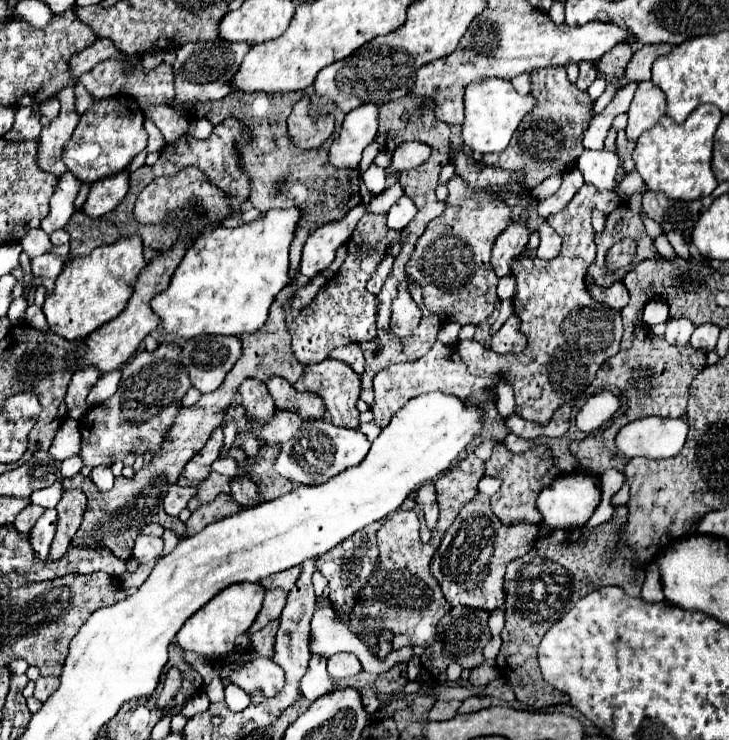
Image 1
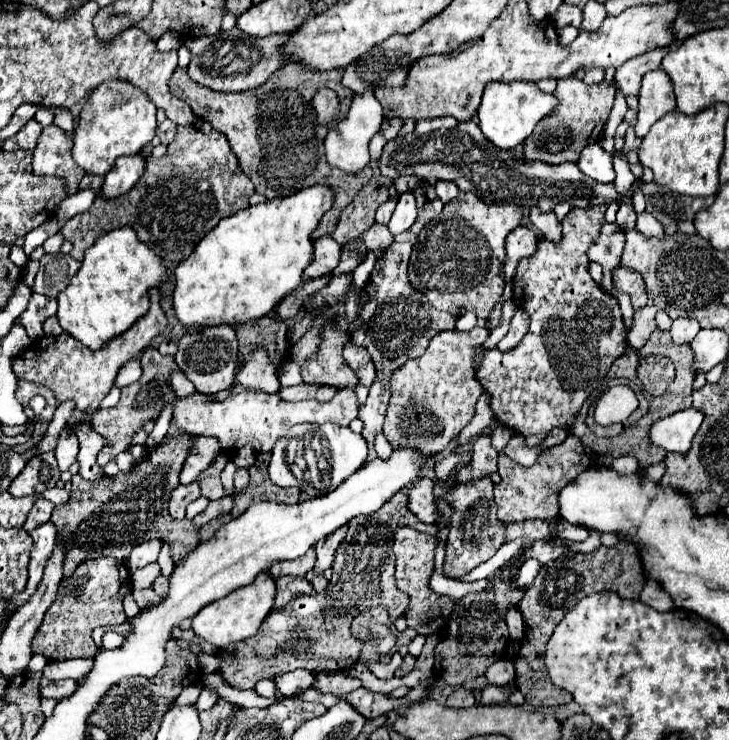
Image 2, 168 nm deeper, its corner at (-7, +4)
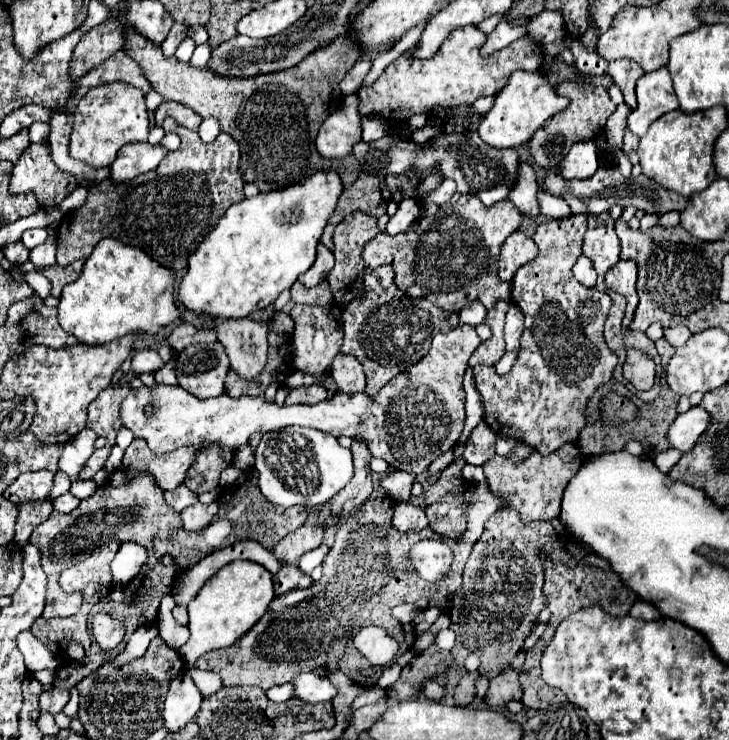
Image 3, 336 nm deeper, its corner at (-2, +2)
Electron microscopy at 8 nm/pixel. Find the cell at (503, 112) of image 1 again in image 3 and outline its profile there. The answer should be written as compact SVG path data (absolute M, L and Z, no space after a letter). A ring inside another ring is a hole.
M516 71L508 79L508 85L496 93L494 105L490 111L486 111L480 117L478 133L484 143L496 147L496 149L506 149L506 147L520 147L530 141L534 131L550 119L554 113L562 111L568 107L568 99L560 97L554 87L548 83L544 73L530 73L530 71Z

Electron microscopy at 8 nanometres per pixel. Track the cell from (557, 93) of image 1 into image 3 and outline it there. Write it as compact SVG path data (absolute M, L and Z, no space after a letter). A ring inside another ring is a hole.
M562 81L556 87L556 93L560 93L562 97L570 99L570 105L556 113L554 117L550 117L530 139L528 143L528 151L532 155L532 159L536 161L538 167L542 169L552 169L558 167L562 157L568 155L570 147L578 141L588 141L588 139L596 139L606 125L608 115L614 113L616 105L610 101L610 95L606 89L602 87L578 87L574 81Z

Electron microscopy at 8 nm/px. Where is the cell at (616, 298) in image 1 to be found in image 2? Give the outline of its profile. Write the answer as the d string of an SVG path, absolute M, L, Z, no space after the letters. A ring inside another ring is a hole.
M615 267L613 269L613 287L631 295L633 301L633 309L641 309L647 305L647 293L645 293L645 283L643 277L627 267Z

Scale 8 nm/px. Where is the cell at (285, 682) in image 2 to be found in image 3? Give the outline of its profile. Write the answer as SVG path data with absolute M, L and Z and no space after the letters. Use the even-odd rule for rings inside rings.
M298 673L290 683L294 687L294 697L306 703L330 701L336 695L336 689L328 677L322 677L318 673Z

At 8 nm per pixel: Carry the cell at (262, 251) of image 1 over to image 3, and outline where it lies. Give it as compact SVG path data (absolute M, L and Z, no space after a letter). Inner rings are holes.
M318 171L318 173L314 173L312 177L304 179L302 183L292 185L290 189L272 191L272 193L260 193L260 195L256 195L256 197L252 197L252 199L244 199L244 201L232 205L232 207L224 213L224 217L220 217L218 225L216 225L216 227L206 235L206 239L198 245L196 253L192 253L192 257L188 257L188 273L184 275L184 279L182 279L180 287L178 287L178 299L180 299L180 303L182 303L186 309L190 309L192 313L202 315L202 317L208 317L208 319L212 319L212 321L214 321L216 317L240 319L240 317L248 317L250 313L254 313L254 311L258 311L258 309L270 307L270 305L276 301L276 297L278 297L284 289L290 289L292 283L298 279L298 275L304 273L304 271L308 271L310 265L314 263L316 245L318 245L320 235L322 235L322 231L324 231L324 227L326 227L326 223L328 223L328 217L332 215L332 211L334 211L334 207L336 207L338 197L342 195L342 189L344 189L344 187L342 187L342 181L340 181L338 173L334 173L334 171Z

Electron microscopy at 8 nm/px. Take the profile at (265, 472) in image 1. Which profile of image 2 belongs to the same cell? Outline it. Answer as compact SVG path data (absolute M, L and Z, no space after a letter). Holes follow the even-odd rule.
M259 453L255 461L257 463L249 467L249 475L251 475L249 485L239 495L235 495L233 511L227 517L221 517L221 521L217 525L239 517L255 501L281 501L281 503L287 503L287 505L289 503L293 505L293 503L299 501L299 491L295 487L283 489L283 487L273 487L273 483L269 483L269 475L267 475L269 453Z

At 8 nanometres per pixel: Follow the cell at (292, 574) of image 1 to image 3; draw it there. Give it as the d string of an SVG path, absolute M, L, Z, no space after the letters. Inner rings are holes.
M302 525L302 527L298 527L296 531L288 533L288 535L272 549L272 553L274 553L274 557L276 557L278 561L294 565L294 563L298 563L298 559L300 559L304 553L320 547L320 545L322 545L322 537L324 537L324 529Z

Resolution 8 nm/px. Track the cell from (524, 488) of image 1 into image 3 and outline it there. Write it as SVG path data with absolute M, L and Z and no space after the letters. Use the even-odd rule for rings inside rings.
M564 443L560 449L556 449L548 457L540 457L540 453L536 451L532 451L532 455L526 457L524 461L512 461L508 457L494 455L484 465L484 473L488 477L490 491L502 501L502 507L516 509L520 519L526 523L550 521L558 517L562 491L566 489L568 481L578 473L582 459L584 457L574 443Z

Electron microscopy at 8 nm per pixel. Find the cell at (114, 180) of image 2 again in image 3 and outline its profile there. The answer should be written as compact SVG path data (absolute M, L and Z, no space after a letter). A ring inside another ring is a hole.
M150 143L124 145L116 161L110 165L110 179L114 183L124 183L150 169L156 169L156 165L164 159L166 153L168 151L162 149L160 145L150 145Z

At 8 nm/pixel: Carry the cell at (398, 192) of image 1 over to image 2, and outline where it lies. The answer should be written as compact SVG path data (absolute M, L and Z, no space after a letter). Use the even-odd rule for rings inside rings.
M329 235L317 239L313 247L315 247L313 261L311 261L311 265L305 269L305 275L307 275L309 279L329 275L329 273L339 265L339 255L341 255L341 245L335 243Z

